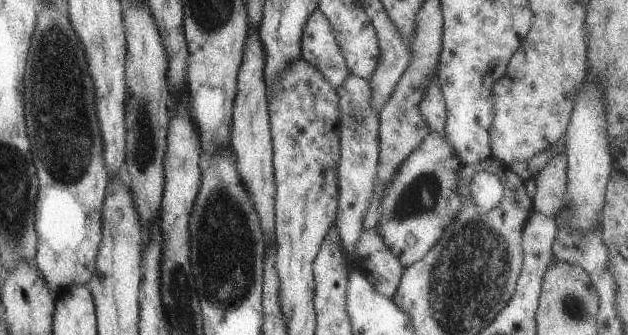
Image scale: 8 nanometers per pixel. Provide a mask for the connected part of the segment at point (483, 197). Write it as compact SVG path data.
M475 172L467 184L471 200L477 212L489 212L495 208L503 196L503 186L497 176L489 172Z

